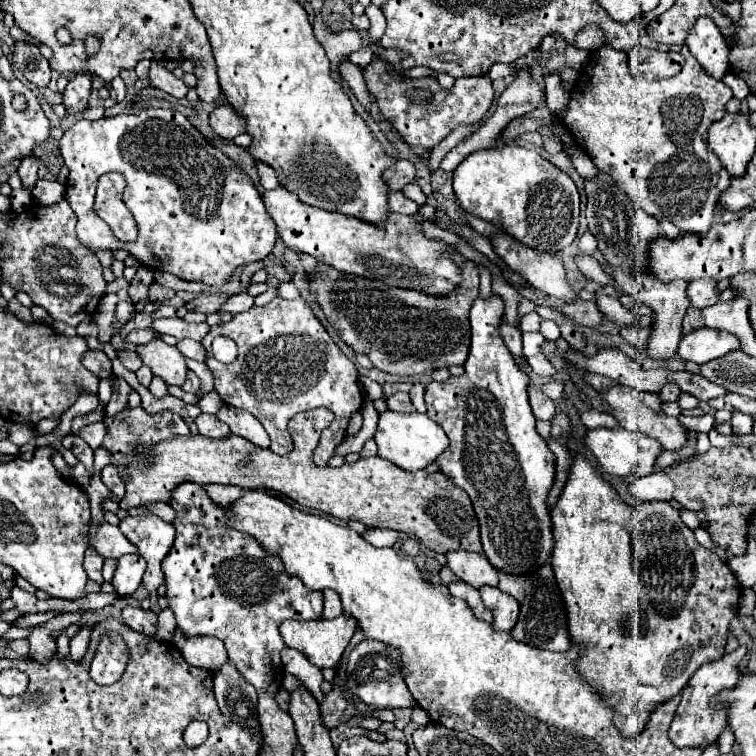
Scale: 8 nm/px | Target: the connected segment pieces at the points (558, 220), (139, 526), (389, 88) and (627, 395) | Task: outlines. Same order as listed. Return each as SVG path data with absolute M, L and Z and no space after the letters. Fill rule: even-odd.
M518 145L474 151L466 161L468 165L454 169L454 193L464 211L478 215L538 251L558 253L576 239L580 195L574 181L556 165Z
M152 513L136 517L128 515L120 521L118 527L128 537L128 541L132 541L138 547L140 555L148 563L142 585L146 587L146 591L156 591L164 583L164 573L160 565L172 547L174 527Z
M376 57L368 67L364 67L362 73L364 73L370 93L378 101L382 117L386 121L390 121L390 125L400 133L400 137L406 145L420 145L420 147L432 149L444 137L448 137L458 125L478 123L488 113L488 109L492 107L492 101L494 101L492 79L488 75L462 77L462 79L456 79L452 89L442 89L438 79L434 79L434 77L422 77L422 79L400 77L396 71L386 67L384 59L380 59L380 57ZM408 89L430 89L434 93L434 99L430 101L430 105L414 105L406 97Z
M612 385L608 389L604 389L602 399L610 405L614 419L618 421L620 427L628 429L628 431L636 431L636 433L644 433L652 439L656 439L664 449L680 449L686 443L686 431L684 427L678 423L676 417L668 417L662 411L660 399L654 393L644 393L644 391L634 391L632 387L626 385Z

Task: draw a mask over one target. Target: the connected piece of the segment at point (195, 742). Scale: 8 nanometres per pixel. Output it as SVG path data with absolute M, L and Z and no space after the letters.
M196 720L186 727L186 731L184 731L184 741L186 741L188 747L198 747L198 745L202 745L202 743L206 741L208 733L207 724L203 721Z

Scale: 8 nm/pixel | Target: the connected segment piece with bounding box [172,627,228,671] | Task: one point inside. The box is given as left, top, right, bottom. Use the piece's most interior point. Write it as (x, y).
(207, 652)

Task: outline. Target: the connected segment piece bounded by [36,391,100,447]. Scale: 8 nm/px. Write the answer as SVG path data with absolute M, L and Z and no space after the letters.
M82 391L80 397L76 399L76 403L74 403L66 413L62 413L62 423L60 423L60 427L58 427L54 433L50 433L50 435L40 435L40 439L36 439L36 445L40 447L40 445L50 443L50 441L60 441L62 435L70 433L70 423L72 423L74 417L78 417L78 415L86 415L86 413L94 411L98 405L100 405L100 399L98 399L96 393Z

